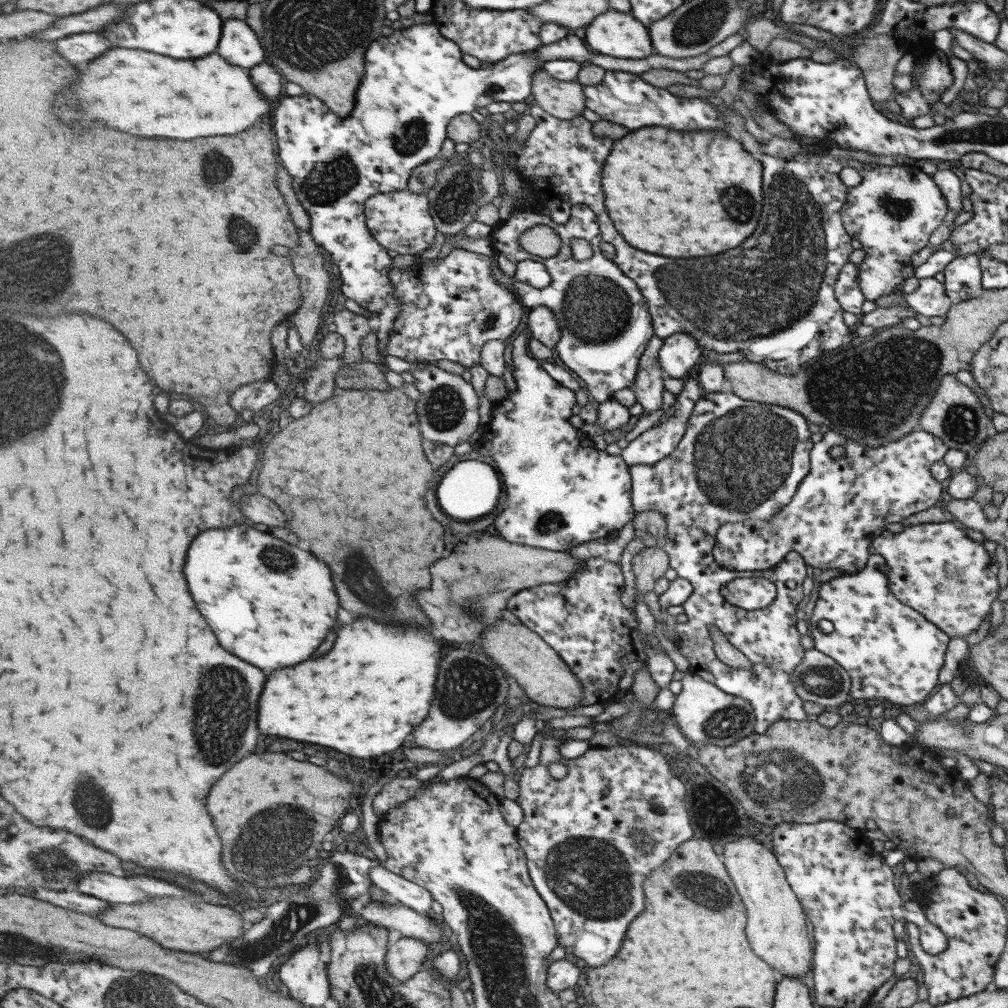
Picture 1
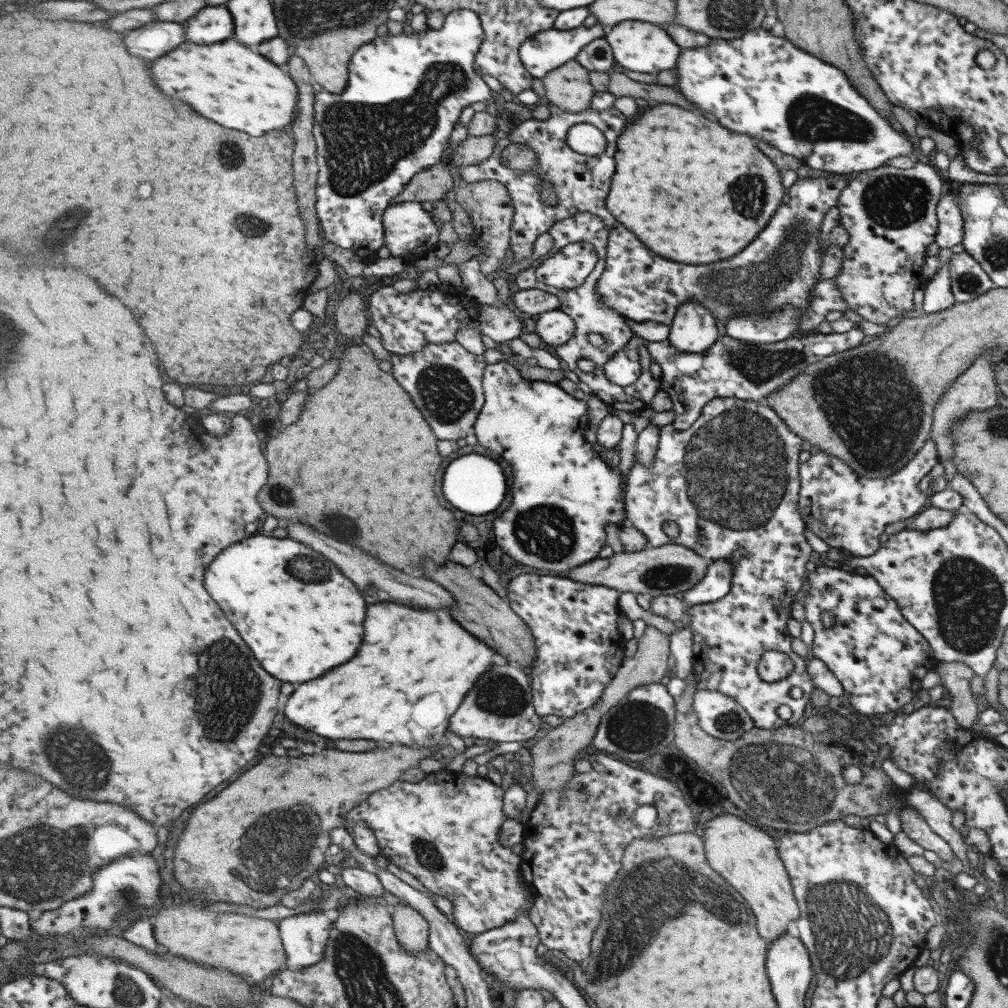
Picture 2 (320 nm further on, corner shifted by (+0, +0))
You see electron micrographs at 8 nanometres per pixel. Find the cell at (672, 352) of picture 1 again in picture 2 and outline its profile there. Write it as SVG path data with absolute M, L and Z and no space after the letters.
M689 299L677 308L666 339L681 352L700 353L718 337L715 321L710 310Z

